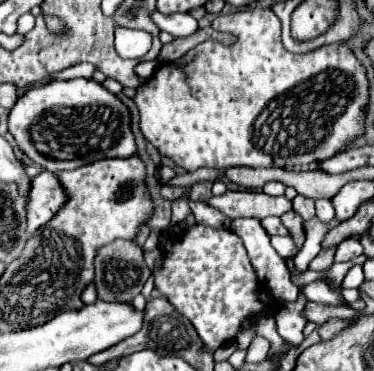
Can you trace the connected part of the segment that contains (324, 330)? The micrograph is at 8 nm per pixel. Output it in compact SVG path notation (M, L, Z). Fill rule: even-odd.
M331 319L331 321L327 321L325 325L321 325L317 331L319 331L319 335L327 341L327 339L331 339L331 337L335 337L335 333L339 331L339 329L345 329L345 327L349 327L353 321L343 321L343 319Z

